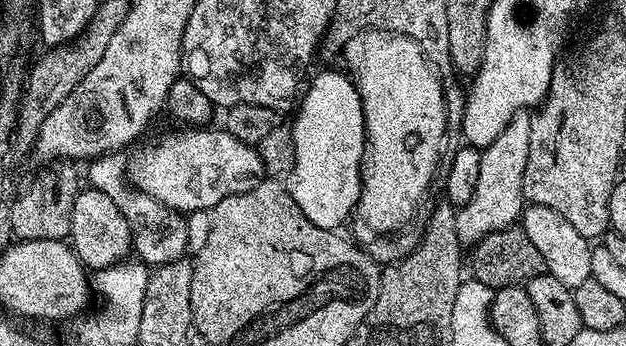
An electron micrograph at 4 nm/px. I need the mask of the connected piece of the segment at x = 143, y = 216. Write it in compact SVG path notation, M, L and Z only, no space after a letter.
M114 151L103 157L95 157L88 162L88 184L94 189L103 191L119 211L123 211L123 219L131 227L133 240L132 252L137 253L136 260L149 267L170 265L173 261L182 260L189 249L189 225L184 216L175 209L168 209L159 199L133 188L127 183L127 157L124 152Z

